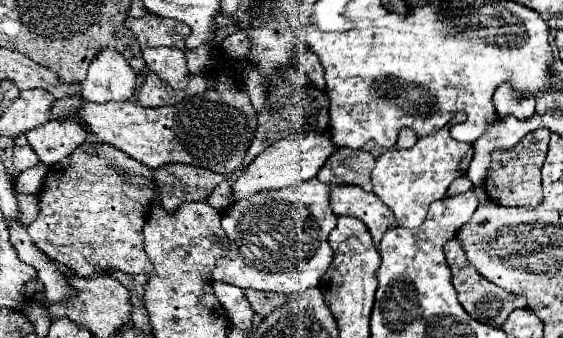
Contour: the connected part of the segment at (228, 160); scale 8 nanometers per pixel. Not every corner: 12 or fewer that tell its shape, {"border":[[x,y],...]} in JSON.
{"border":[[245,86],[177,106],[63,98],[97,142],[149,168],[233,174],[257,130]]}

